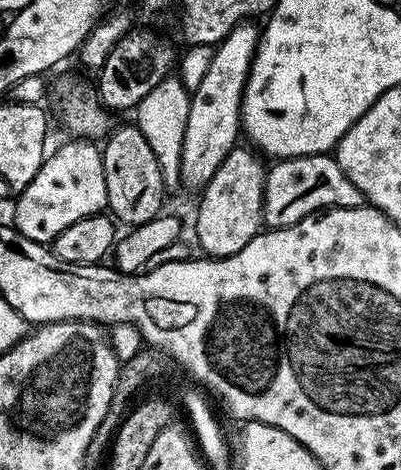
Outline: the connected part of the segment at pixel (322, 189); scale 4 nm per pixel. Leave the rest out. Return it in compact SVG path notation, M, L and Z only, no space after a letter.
M314 153L308 157L289 157L274 162L275 166L267 169L267 182L263 188L263 224L267 229L284 229L286 225L296 225L301 219L310 217L320 210L338 207L357 209L364 204L361 191L349 183L349 179L335 162L334 156L326 153Z

